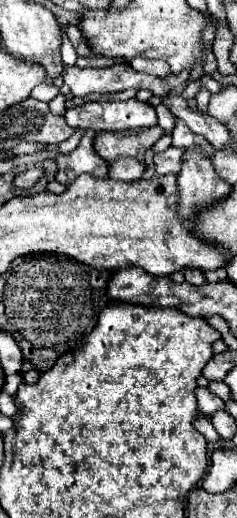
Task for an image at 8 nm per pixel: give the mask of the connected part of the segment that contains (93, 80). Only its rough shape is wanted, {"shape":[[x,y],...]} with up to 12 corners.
{"shape":[[130,64],[108,68],[66,66],[62,80],[72,96],[146,88],[170,92],[164,78]]}

